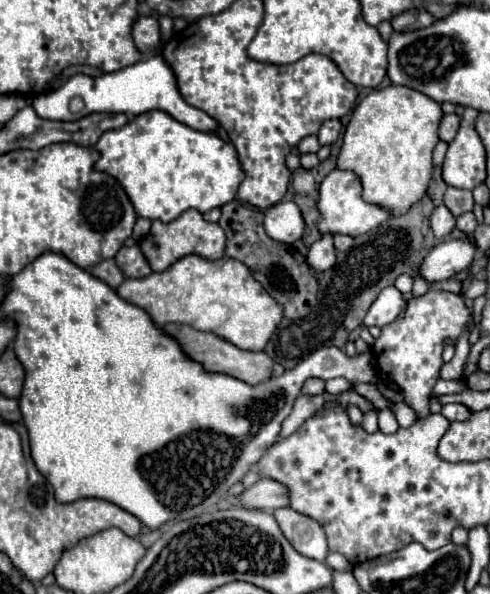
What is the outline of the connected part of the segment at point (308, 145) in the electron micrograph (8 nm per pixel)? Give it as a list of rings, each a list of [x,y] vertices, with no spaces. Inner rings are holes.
[[[308,135],[300,141],[298,145],[298,151],[300,153],[316,153],[320,149],[320,143],[318,143],[318,137],[316,135]]]

